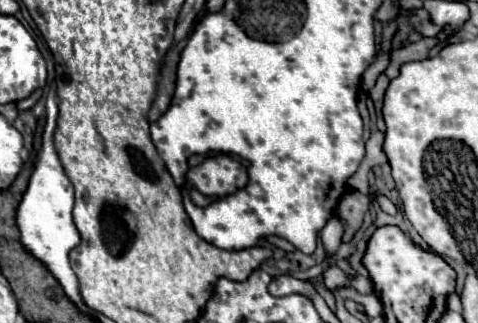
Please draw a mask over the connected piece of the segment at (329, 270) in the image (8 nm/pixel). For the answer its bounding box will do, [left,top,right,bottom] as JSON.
[322,264,346,290]

